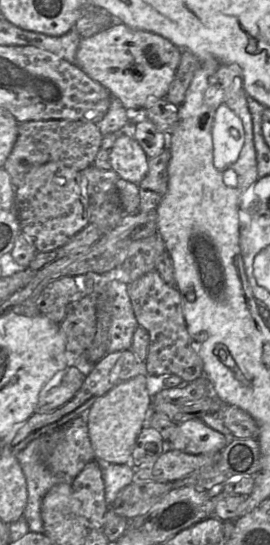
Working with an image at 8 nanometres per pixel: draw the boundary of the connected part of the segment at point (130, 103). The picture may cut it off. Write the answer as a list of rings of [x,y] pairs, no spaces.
[[[115,20],[108,28],[82,38],[76,52],[76,65],[102,84],[131,113],[140,113],[154,99],[165,98],[180,63],[182,49],[168,39],[131,28]]]

